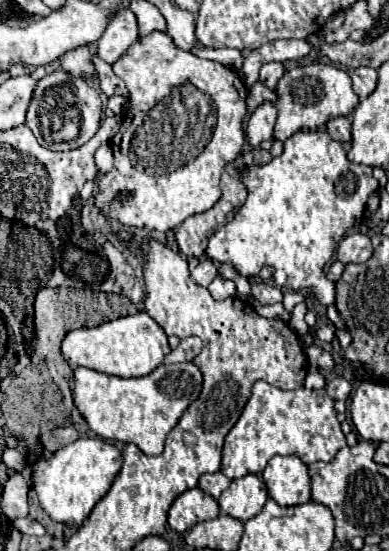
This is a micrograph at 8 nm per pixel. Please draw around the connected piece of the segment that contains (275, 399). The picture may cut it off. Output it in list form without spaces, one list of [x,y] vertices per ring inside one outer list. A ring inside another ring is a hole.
[[[257,381],[251,387],[251,397],[239,415],[239,421],[225,437],[221,473],[229,479],[239,479],[247,473],[257,475],[275,455],[297,455],[307,465],[315,461],[331,461],[345,445],[345,435],[341,433],[333,399],[325,389],[299,387],[283,391],[267,381]]]

